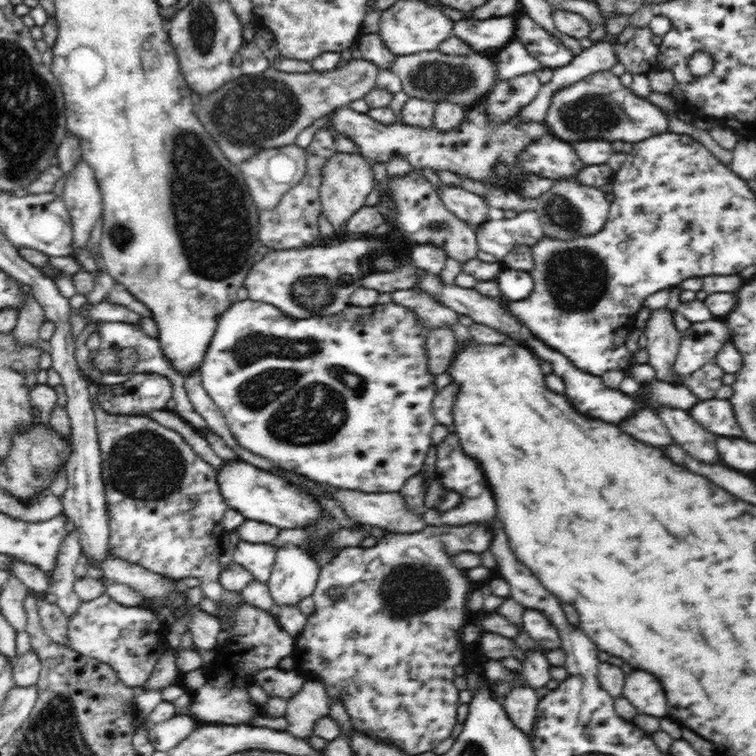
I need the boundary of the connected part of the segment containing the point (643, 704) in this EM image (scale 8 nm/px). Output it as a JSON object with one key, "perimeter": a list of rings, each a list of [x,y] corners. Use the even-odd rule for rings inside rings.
{"perimeter":[[[636,670],[626,676],[622,696],[634,705],[639,714],[648,714],[656,718],[666,716],[666,696],[662,684],[648,672]]]}

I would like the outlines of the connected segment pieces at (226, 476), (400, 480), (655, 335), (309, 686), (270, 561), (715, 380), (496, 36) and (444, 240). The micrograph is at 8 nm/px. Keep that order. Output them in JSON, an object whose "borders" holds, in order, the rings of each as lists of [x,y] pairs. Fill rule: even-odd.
{"borders":[[[[244,461],[225,462],[217,470],[219,491],[228,508],[237,510],[248,520],[265,522],[280,529],[306,528],[328,512],[306,491],[287,479]]],[[[242,300],[235,302],[218,317],[217,330],[214,334],[206,358],[202,361],[199,371],[203,388],[214,404],[218,405],[225,416],[236,443],[256,455],[260,455],[277,464],[280,468],[293,470],[296,474],[307,476],[320,484],[346,490],[366,493],[399,492],[406,481],[422,471],[422,466],[432,445],[432,429],[438,421],[432,414],[432,400],[439,390],[435,384],[436,375],[428,371],[429,356],[425,345],[431,329],[425,326],[410,309],[391,301],[383,305],[357,307],[351,304],[343,312],[333,316],[310,317],[295,320],[285,316],[281,309],[265,302]],[[342,374],[352,374],[360,378],[358,386],[346,382]]],[[[666,308],[657,309],[657,311],[652,312],[650,318],[648,318],[648,322],[646,322],[645,333],[646,340],[648,341],[648,345],[645,348],[650,355],[648,364],[654,368],[656,381],[676,385],[678,378],[674,374],[673,366],[678,357],[683,334],[676,330],[673,312],[668,311]]],[[[308,678],[302,690],[287,701],[286,730],[296,738],[308,738],[312,734],[314,723],[321,716],[329,714],[330,703],[324,683]]],[[[239,540],[233,554],[233,562],[252,573],[256,581],[266,583],[270,578],[276,558],[276,548],[270,543],[252,543]]],[[[714,361],[698,368],[684,380],[684,385],[700,401],[714,399],[716,392],[724,385],[724,372]]],[[[516,14],[492,16],[486,20],[458,20],[453,24],[452,35],[469,44],[474,53],[481,53],[487,48],[503,47],[515,40],[515,22]]],[[[417,170],[407,172],[405,175],[390,180],[387,192],[395,204],[397,213],[397,228],[402,238],[410,246],[413,244],[435,244],[443,248],[450,257],[466,262],[476,259],[479,246],[476,238],[476,228],[470,228],[468,223],[460,220],[451,210],[448,210],[437,189],[422,177]]]]}

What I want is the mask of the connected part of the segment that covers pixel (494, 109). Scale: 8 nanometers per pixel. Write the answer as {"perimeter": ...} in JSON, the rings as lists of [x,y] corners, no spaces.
{"perimeter":[[[534,73],[498,80],[487,96],[488,121],[502,124],[514,119],[521,108],[538,96],[540,86],[541,82]]]}

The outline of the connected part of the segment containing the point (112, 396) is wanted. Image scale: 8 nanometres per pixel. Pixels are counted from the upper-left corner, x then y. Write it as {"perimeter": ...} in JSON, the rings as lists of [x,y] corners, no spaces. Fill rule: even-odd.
{"perimeter":[[[144,372],[132,376],[128,381],[116,385],[100,385],[97,393],[99,405],[110,414],[124,416],[147,416],[154,410],[168,410],[166,404],[173,399],[173,385],[170,380],[160,374]]]}

